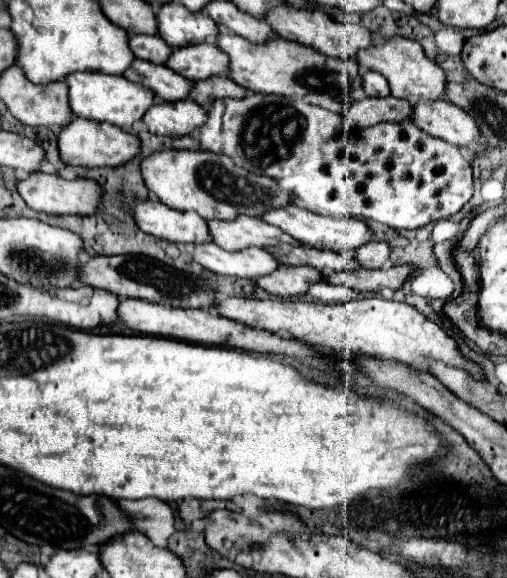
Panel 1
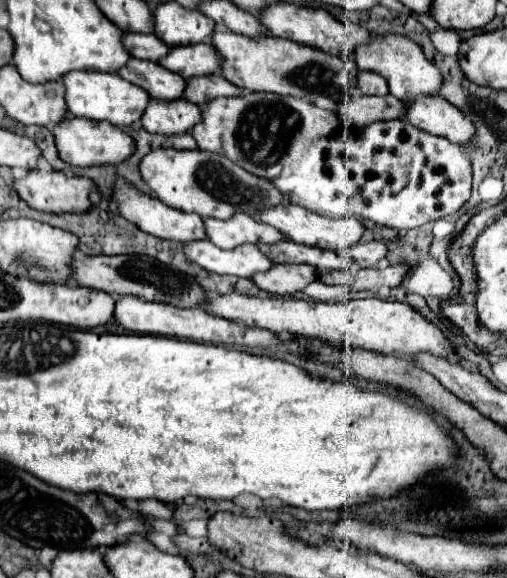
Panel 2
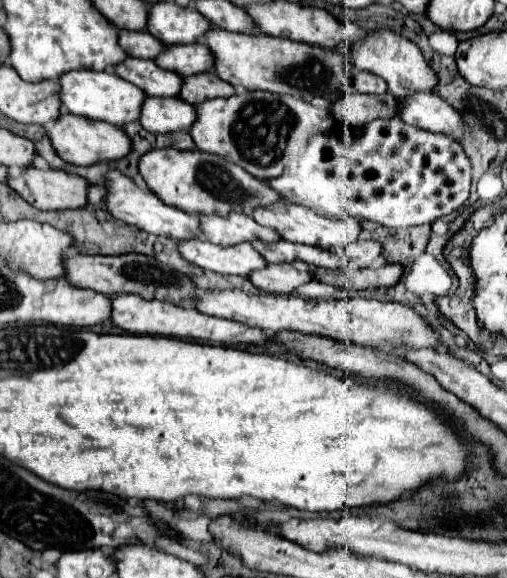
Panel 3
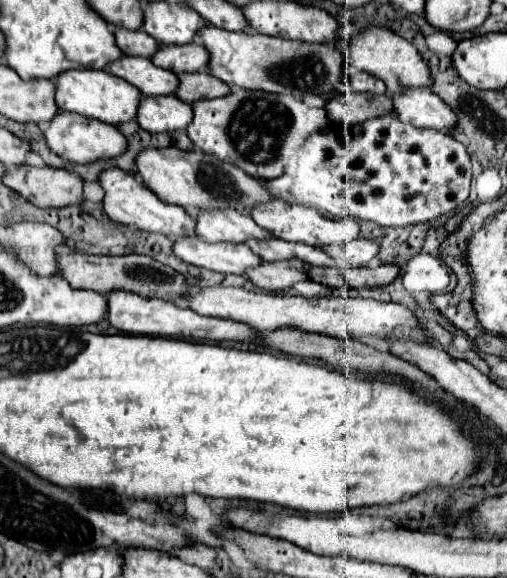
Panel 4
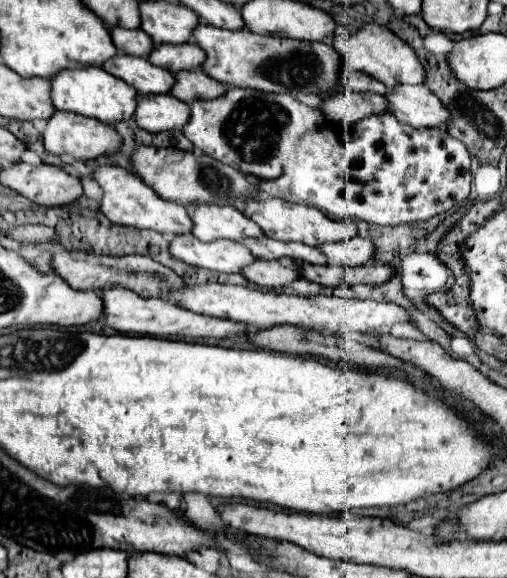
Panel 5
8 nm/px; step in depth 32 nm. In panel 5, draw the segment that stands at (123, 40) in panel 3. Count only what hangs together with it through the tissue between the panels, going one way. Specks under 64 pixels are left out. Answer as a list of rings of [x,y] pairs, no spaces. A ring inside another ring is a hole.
[[[114,28],[112,30],[112,40],[118,48],[118,52],[132,54],[132,56],[148,56],[154,48],[154,40],[138,30],[124,30],[124,28]]]

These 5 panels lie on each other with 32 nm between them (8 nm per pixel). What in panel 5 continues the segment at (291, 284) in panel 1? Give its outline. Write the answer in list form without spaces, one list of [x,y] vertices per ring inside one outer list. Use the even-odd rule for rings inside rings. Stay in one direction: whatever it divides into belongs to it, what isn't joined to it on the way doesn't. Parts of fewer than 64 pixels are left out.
[[[292,258],[280,260],[256,260],[242,272],[252,284],[268,290],[282,288],[294,280],[300,280],[300,262]]]

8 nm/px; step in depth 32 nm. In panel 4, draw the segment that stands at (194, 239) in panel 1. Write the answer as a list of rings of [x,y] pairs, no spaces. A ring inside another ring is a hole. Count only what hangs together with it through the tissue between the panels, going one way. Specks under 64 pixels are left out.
[[[110,168],[100,174],[100,184],[106,190],[104,196],[104,212],[114,220],[122,222],[126,226],[134,226],[140,230],[164,234],[168,238],[180,238],[180,236],[196,236],[196,218],[188,216],[184,208],[162,202],[152,190],[138,184],[134,176],[122,172],[120,168]]]

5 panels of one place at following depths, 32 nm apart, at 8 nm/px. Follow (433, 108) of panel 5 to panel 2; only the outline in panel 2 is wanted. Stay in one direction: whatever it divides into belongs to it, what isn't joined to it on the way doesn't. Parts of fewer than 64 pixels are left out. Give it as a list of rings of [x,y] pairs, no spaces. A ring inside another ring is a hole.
[[[420,96],[408,106],[406,118],[416,128],[434,136],[444,136],[454,144],[466,146],[472,142],[476,128],[468,116],[452,106],[442,96]]]

